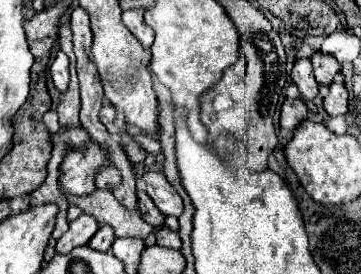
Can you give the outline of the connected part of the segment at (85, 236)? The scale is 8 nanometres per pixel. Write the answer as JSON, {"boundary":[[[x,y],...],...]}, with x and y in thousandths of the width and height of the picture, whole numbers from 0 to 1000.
{"boundary":[[[224,785],[219,799],[191,814],[191,843],[158,880],[158,901],[152,901],[158,923],[191,923],[197,909],[208,909],[219,894],[241,894],[269,836],[274,836],[274,821],[258,792]]]}

